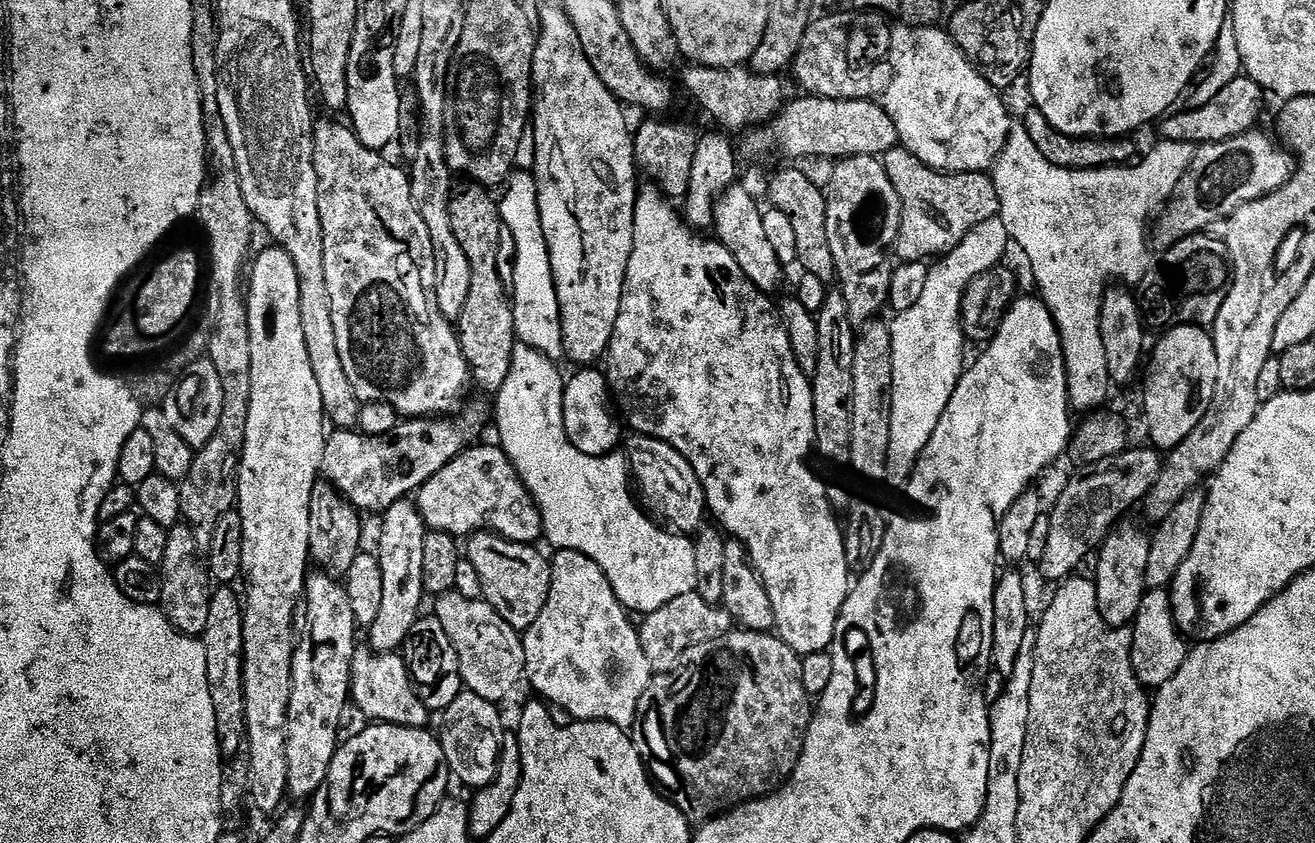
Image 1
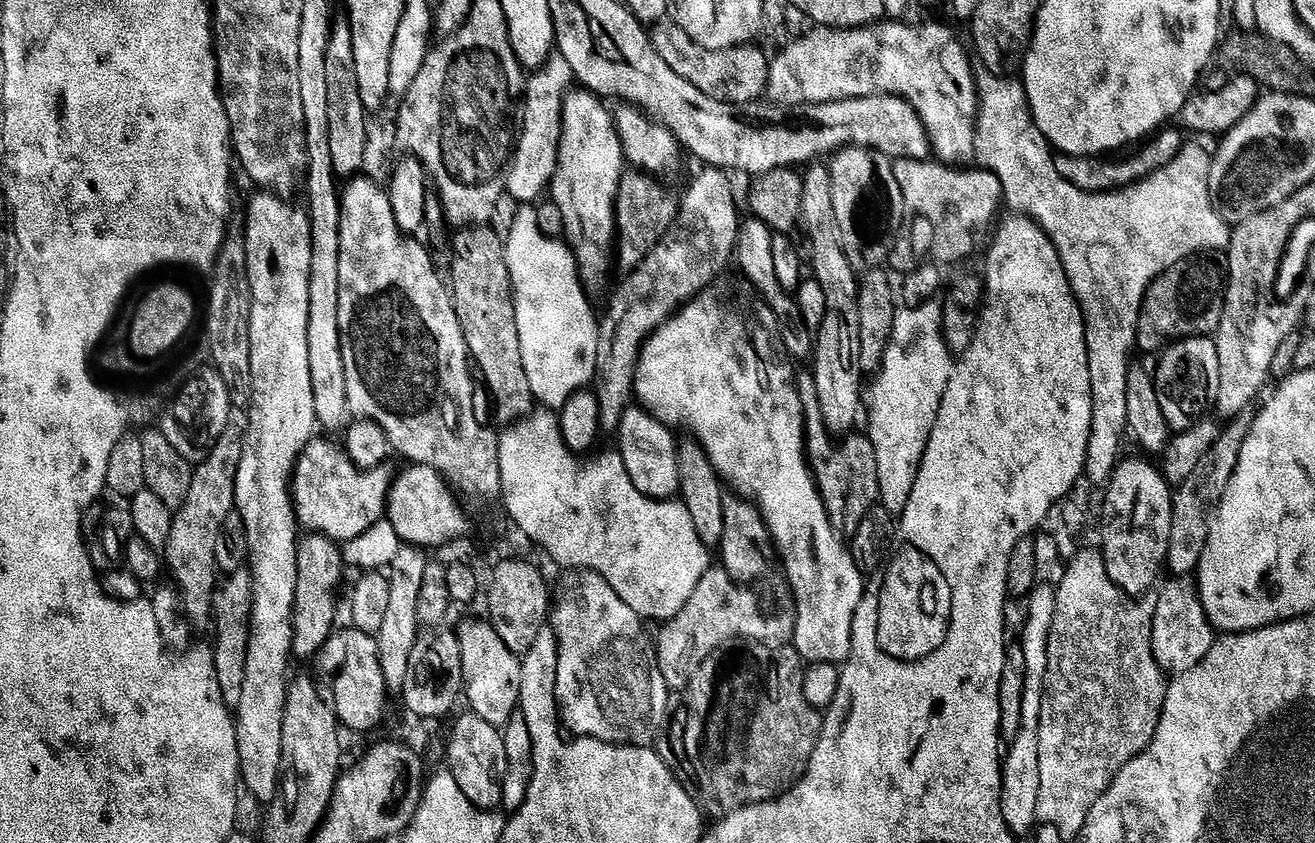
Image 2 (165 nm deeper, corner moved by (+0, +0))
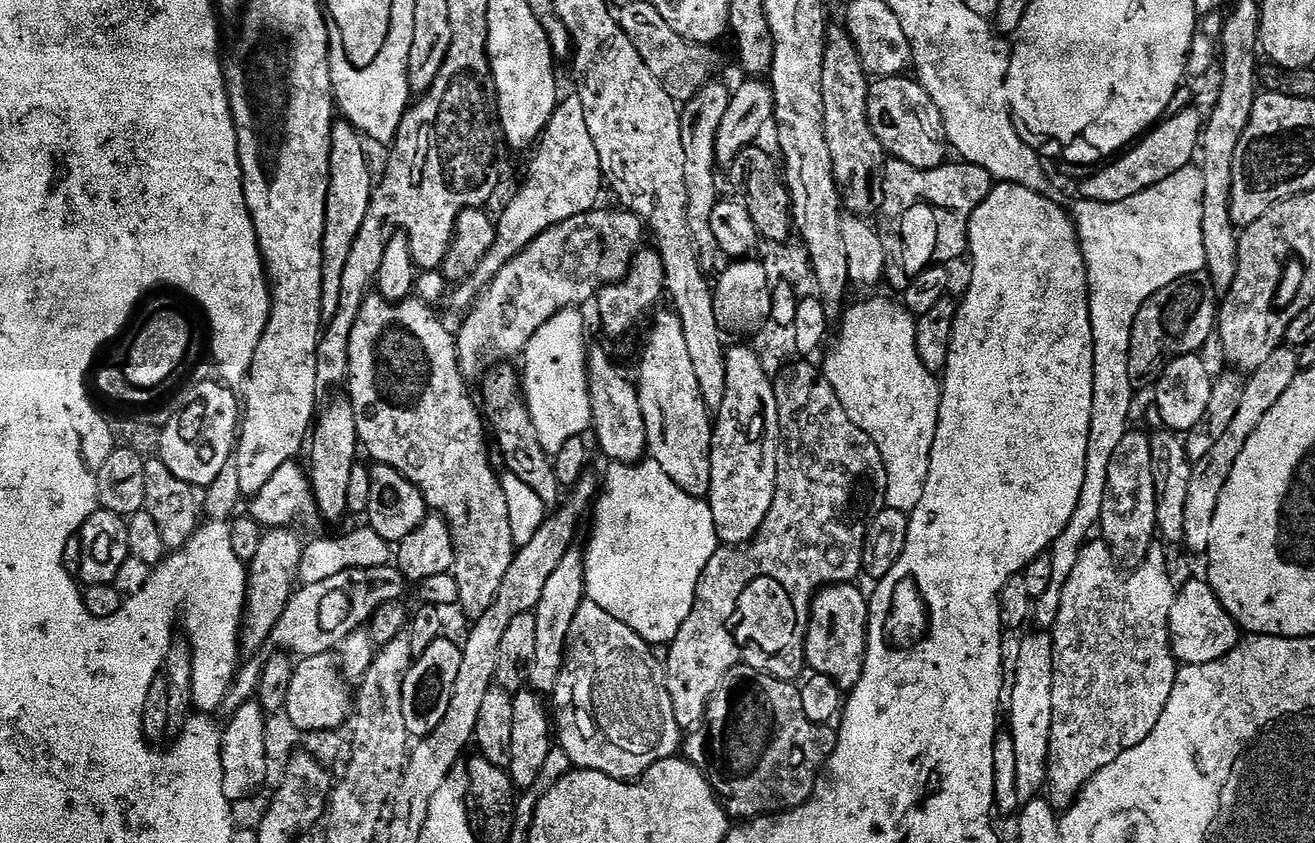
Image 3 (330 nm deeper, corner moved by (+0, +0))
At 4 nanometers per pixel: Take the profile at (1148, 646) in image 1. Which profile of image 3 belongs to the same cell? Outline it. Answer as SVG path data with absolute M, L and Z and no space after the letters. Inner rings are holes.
M1207 579L1188 580L1183 585L1179 585L1174 606L1170 606L1170 626L1168 627L1170 642L1172 643L1172 655L1176 657L1181 665L1186 664L1205 664L1221 660L1230 650L1234 650L1242 639L1242 629L1236 623L1230 613L1224 609L1222 602L1216 597L1216 592Z

